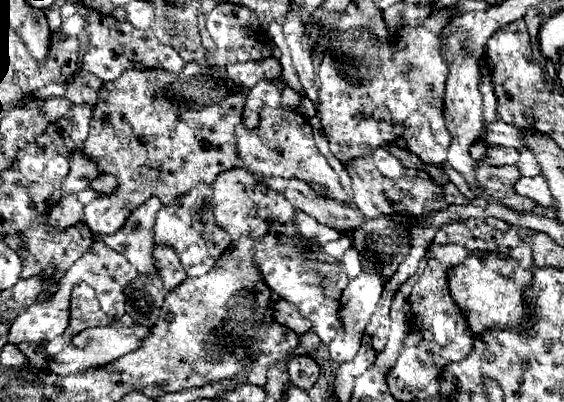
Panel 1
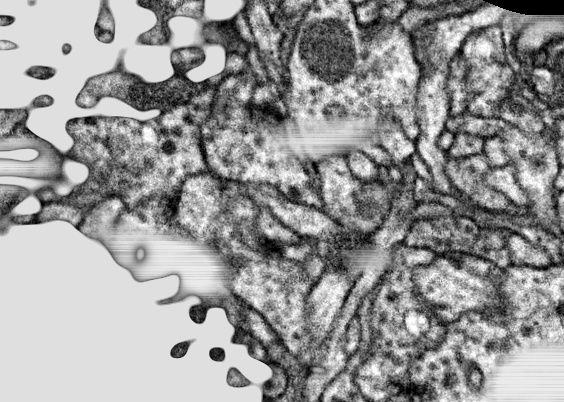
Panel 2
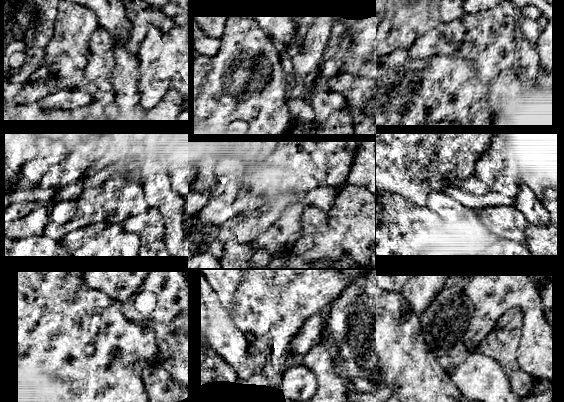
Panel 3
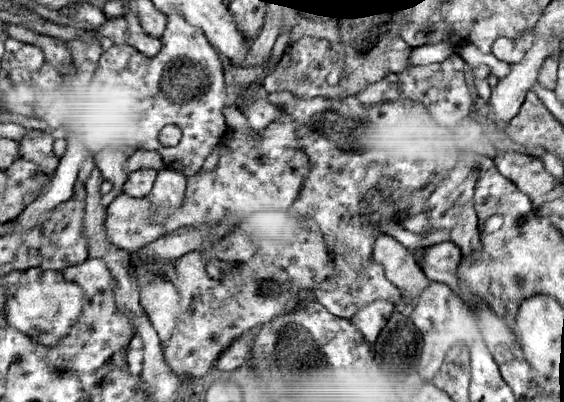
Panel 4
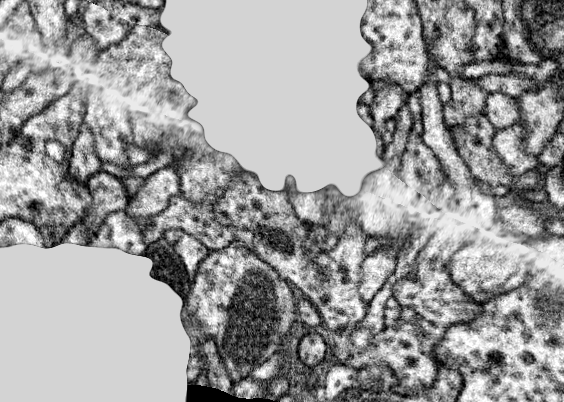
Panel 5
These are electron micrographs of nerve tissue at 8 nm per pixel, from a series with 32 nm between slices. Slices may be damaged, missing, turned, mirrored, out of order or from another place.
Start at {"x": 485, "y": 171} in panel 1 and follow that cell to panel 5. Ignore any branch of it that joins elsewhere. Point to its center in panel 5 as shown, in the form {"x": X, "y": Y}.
{"x": 476, "y": 143}

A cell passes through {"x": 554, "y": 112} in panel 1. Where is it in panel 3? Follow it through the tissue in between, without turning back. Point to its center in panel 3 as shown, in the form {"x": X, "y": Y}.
{"x": 65, "y": 55}

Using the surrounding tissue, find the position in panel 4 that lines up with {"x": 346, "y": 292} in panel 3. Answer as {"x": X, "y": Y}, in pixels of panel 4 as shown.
{"x": 276, "y": 317}

